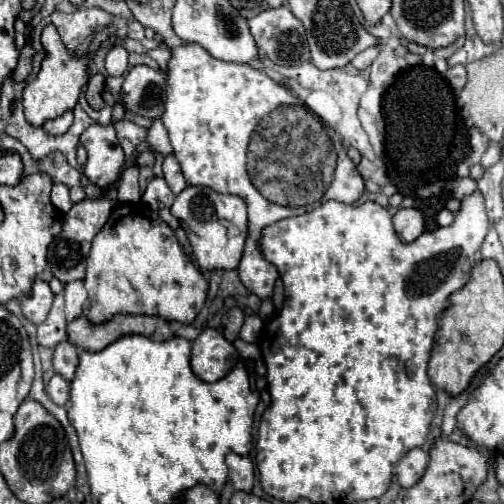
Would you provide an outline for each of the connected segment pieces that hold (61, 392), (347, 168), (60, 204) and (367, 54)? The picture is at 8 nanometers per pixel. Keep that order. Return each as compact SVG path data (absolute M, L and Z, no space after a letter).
M54 375L46 387L46 393L50 395L50 399L60 405L66 407L68 399L70 399L70 383L66 379L62 379L60 375Z
M336 145L336 151L338 151L338 165L336 165L334 179L332 179L332 183L330 183L330 187L328 187L326 195L324 195L324 199L326 199L326 201L328 201L328 199L336 199L336 201L342 201L342 203L356 203L356 201L360 199L362 191L364 191L364 179L362 179L362 175L358 173L358 169L356 169L356 165L352 163L352 159L346 155L346 149L338 149L338 145Z
M54 185L54 187L52 187L52 203L54 203L54 207L56 207L60 213L70 211L72 201L70 201L70 191L68 191L66 185Z
M368 47L366 51L362 51L360 55L356 55L356 57L352 59L352 65L354 65L358 71L364 71L364 69L368 69L368 67L372 65L372 61L376 59L376 55L378 55L378 51L372 51L372 49Z

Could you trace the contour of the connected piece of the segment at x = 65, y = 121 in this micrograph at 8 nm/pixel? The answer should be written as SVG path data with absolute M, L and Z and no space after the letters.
M66 111L64 115L46 121L46 123L42 125L42 129L48 131L48 133L54 133L54 135L60 135L60 133L66 133L66 131L68 131L68 127L72 125L72 119L74 119L74 113L72 113L72 111Z

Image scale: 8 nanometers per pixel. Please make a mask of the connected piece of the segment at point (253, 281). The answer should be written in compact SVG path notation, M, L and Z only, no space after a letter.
M196 43L180 45L172 49L168 63L168 89L166 109L162 123L168 129L174 155L182 167L188 185L204 185L218 193L232 193L248 205L248 241L244 257L238 265L240 281L248 291L260 299L272 295L278 271L266 259L260 259L260 233L264 227L294 215L302 215L312 207L278 207L266 203L258 189L252 185L246 171L246 143L250 143L254 127L262 115L268 115L278 103L294 103L294 95L282 85L272 81L258 69L240 63L226 63L214 59L206 49Z

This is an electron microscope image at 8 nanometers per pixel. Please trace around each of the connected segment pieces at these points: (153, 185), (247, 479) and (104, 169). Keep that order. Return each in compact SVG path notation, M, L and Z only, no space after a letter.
M160 177L152 179L152 181L148 183L144 195L142 195L142 201L148 203L154 211L158 211L158 215L160 215L172 229L178 229L178 227L180 227L178 219L170 213L170 207L172 207L172 203L174 203L174 193L170 191L170 187L166 185L164 179L160 179Z
M228 453L226 455L226 465L230 469L230 483L234 491L252 491L254 485L254 465L250 457L240 457L236 453Z
M94 123L82 133L80 143L88 151L84 175L98 187L108 187L116 183L124 165L124 151L116 139L114 127Z

